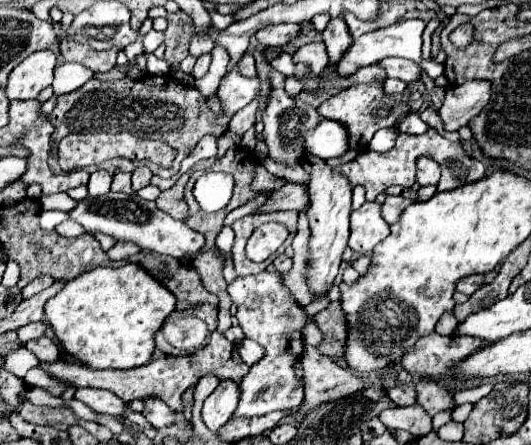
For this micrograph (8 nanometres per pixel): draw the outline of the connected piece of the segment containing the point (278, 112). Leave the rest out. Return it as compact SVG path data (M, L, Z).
M277 70L269 72L269 84L271 84L271 96L269 96L267 106L261 114L261 120L265 124L263 134L265 134L265 144L269 148L269 158L273 158L275 162L287 164L287 166L297 166L299 158L303 156L303 150L301 150L303 134L311 128L315 128L321 122L321 116L317 114L317 110L313 106L287 96L285 76L279 74Z

